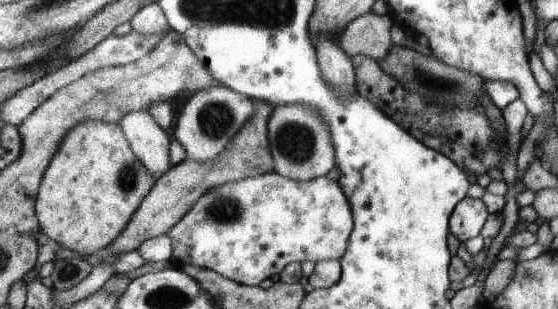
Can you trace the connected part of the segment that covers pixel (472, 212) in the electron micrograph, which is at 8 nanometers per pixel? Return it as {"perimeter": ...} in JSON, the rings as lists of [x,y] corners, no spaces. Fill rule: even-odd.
{"perimeter":[[[465,196],[455,206],[448,219],[447,225],[450,235],[460,242],[471,239],[479,234],[488,210],[481,199],[473,199]]]}

